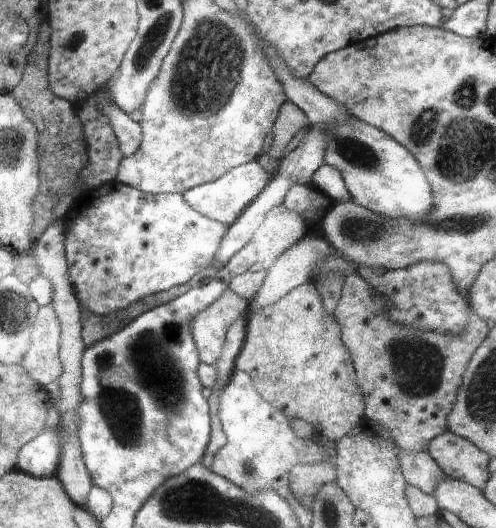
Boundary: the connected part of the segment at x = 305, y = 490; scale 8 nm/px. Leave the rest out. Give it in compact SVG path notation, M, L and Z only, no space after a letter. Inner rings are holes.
M326 460L315 465L299 465L291 472L290 487L301 503L309 509L319 492L320 484L334 483L338 474L334 464Z

